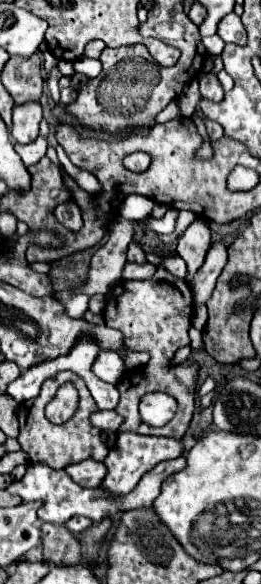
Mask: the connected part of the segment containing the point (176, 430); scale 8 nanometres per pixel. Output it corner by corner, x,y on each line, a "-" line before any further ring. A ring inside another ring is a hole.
158,268
158,274
150,280
122,280
114,290
108,292
106,296
106,326
116,328
124,336
124,346
126,350
140,350
148,352
150,360
146,366
142,366
144,374
138,374
136,370
128,370
122,380
116,384
120,392
120,400
116,406
116,412
124,418
122,426
118,432
136,432
136,434
154,434
154,436
168,436
174,440
182,440
194,410
196,410
196,388
198,388
198,362
190,356
178,366
172,366
172,360
176,352
190,344
188,338
188,328
190,328
190,314
194,308
192,300
192,290
184,280
172,278
164,272
164,268
-
146,392
170,392
178,400
178,412
176,416
162,428
152,428
146,426
140,420
138,414
138,402

